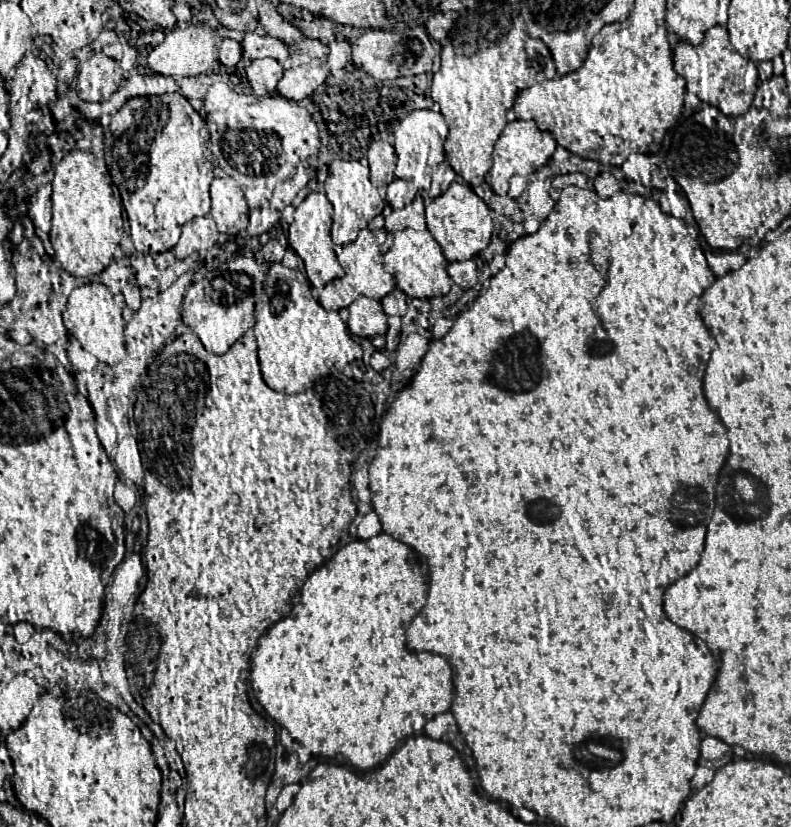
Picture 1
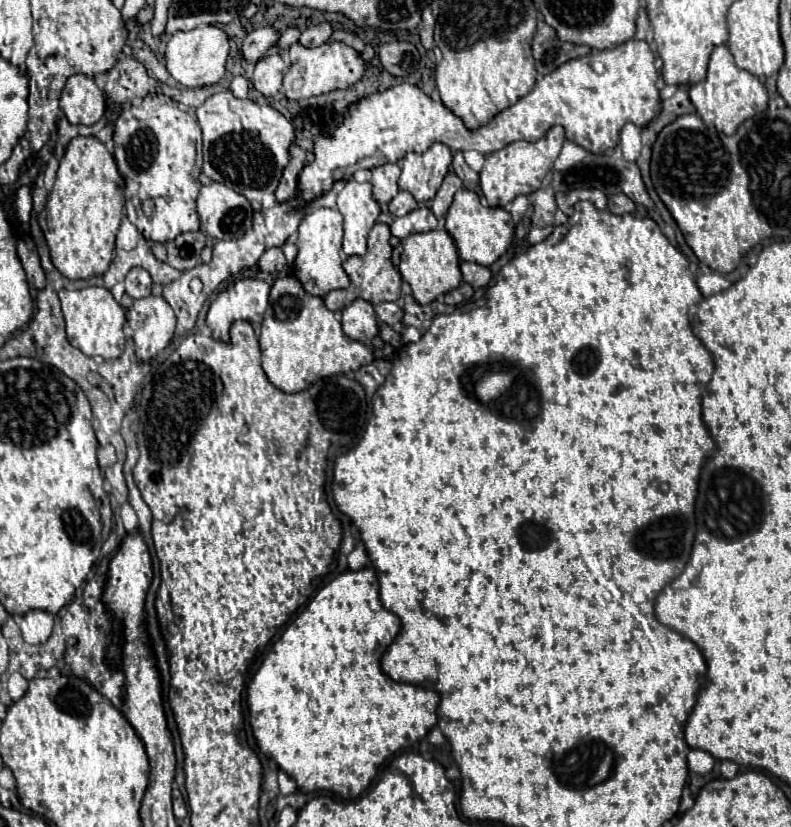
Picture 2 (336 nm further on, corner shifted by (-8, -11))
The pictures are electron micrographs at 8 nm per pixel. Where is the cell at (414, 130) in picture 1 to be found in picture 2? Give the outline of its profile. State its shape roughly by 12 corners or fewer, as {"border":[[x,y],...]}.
{"border":[[446,144],[408,152],[398,186],[430,202],[452,164]]}

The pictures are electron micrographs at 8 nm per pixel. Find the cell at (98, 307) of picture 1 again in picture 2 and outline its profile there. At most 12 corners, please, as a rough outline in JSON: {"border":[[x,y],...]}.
{"border":[[108,288],[60,290],[68,342],[120,358],[124,308]]}

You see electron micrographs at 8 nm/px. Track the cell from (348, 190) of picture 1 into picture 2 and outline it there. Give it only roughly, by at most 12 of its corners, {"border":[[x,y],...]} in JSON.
{"border":[[348,180],[338,194],[346,256],[366,254],[380,216],[372,184]]}

